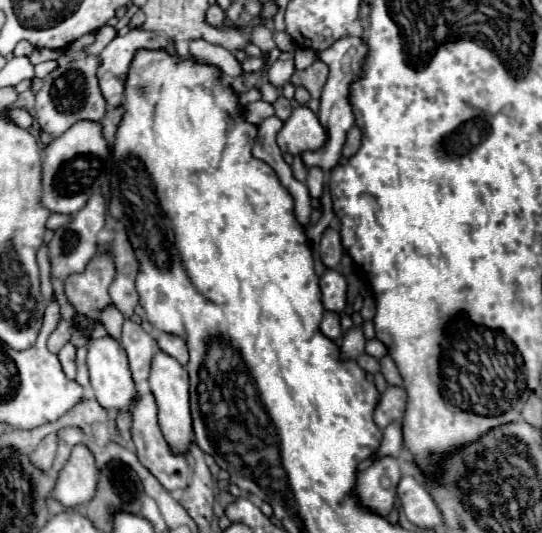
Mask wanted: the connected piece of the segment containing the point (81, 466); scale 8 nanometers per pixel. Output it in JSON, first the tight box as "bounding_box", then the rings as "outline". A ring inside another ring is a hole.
{"bounding_box":[55,444,97,508],"outline":[[[77,444],[69,456],[69,462],[57,476],[55,498],[67,508],[87,504],[93,498],[97,486],[95,456],[85,444]]]}

